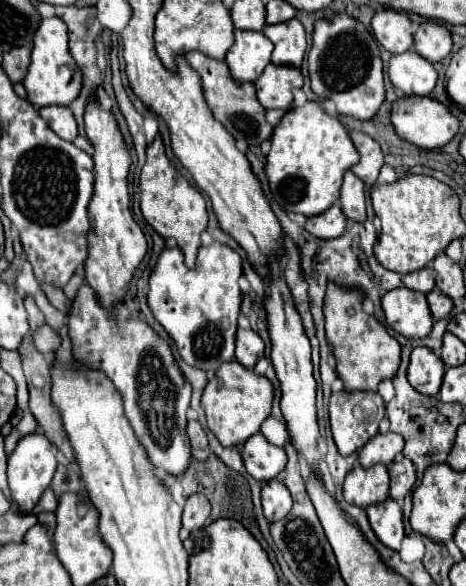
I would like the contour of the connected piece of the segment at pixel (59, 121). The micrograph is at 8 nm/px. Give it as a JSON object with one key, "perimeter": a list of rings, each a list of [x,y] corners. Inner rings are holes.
{"perimeter":[[[48,105],[40,109],[40,117],[50,125],[50,129],[60,135],[66,141],[74,141],[78,135],[76,119],[70,111],[70,107],[60,107],[60,105]]]}

